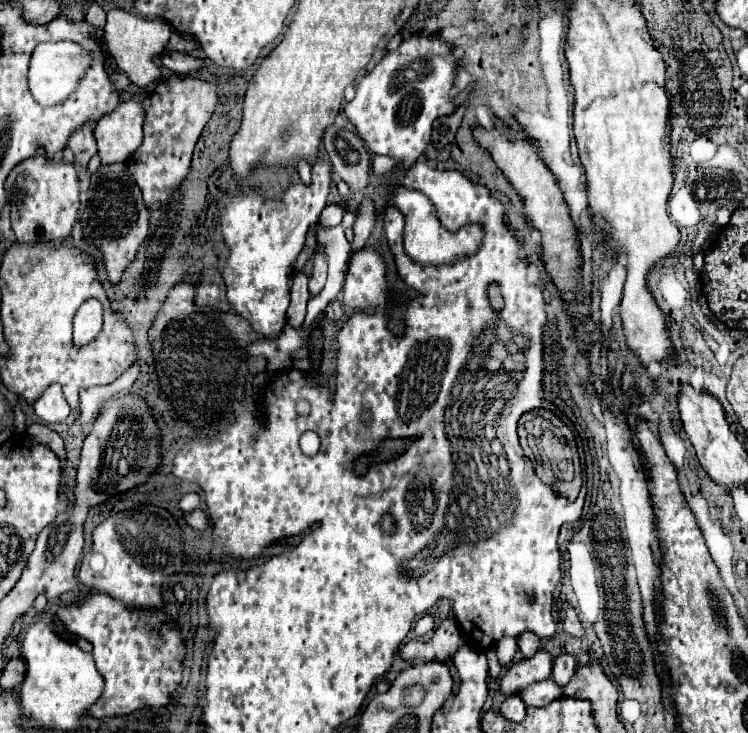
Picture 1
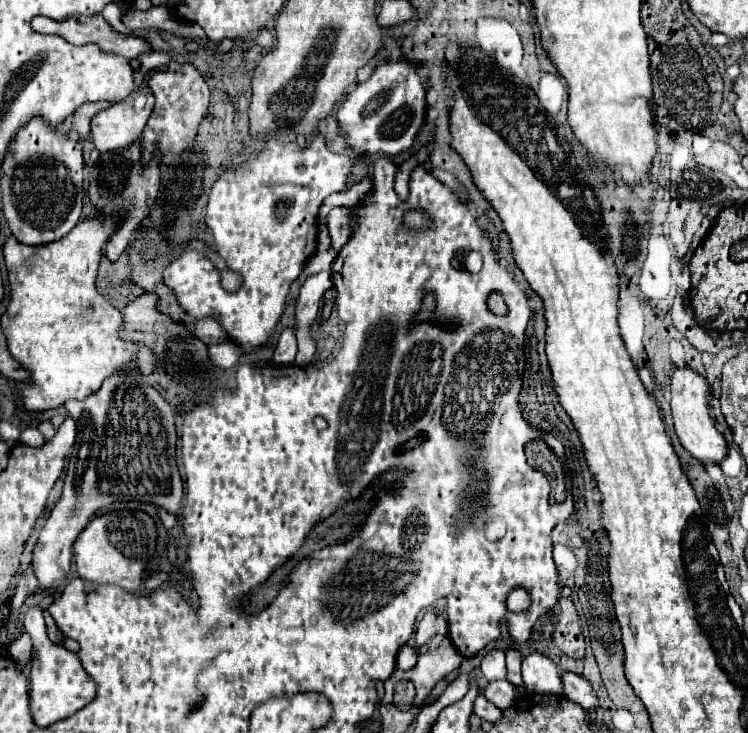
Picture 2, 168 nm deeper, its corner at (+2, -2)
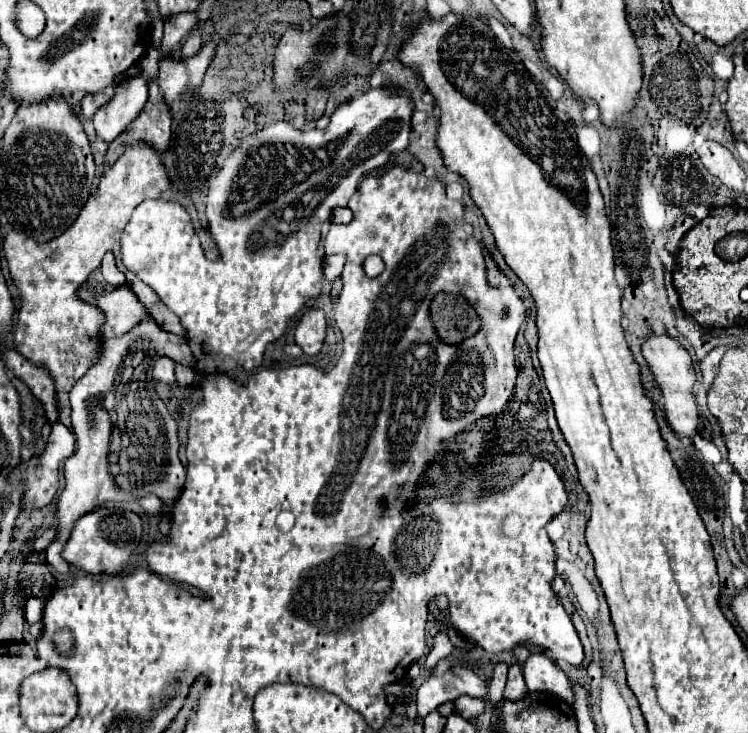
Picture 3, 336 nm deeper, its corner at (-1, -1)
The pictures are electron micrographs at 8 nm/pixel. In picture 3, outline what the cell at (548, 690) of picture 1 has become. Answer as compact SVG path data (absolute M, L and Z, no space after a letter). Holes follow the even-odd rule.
M451 667L441 677L427 675L415 691L415 705L419 717L435 711L439 705L453 701L461 695L485 697L487 685L467 667Z

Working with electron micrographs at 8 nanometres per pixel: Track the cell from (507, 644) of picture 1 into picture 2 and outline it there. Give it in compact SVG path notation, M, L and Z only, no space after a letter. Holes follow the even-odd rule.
M492 648L482 654L480 658L480 670L488 680L500 680L506 678L506 656L504 650Z

